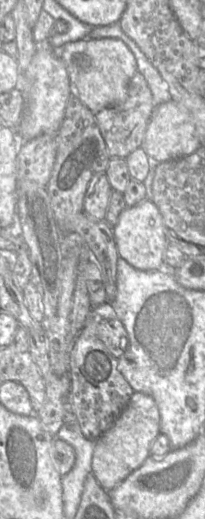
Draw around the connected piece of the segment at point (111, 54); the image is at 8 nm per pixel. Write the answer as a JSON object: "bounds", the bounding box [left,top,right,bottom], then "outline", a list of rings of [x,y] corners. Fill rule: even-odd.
{"bounds":[56,38,138,115],"outline":[[[86,38],[66,43],[56,51],[66,65],[70,84],[82,103],[96,115],[102,109],[118,107],[125,103],[128,97],[128,88],[132,77],[138,71],[134,54],[120,39],[115,38]]]}

